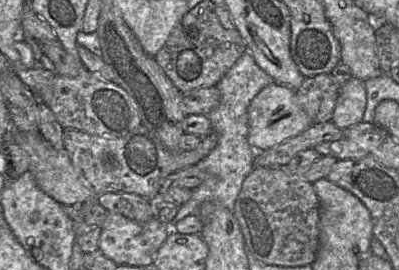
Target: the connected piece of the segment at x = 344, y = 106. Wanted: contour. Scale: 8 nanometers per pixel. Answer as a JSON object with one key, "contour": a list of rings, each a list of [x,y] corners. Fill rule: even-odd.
{"contour":[[[352,77],[340,86],[331,122],[342,130],[356,125],[363,121],[365,107],[364,82]]]}

